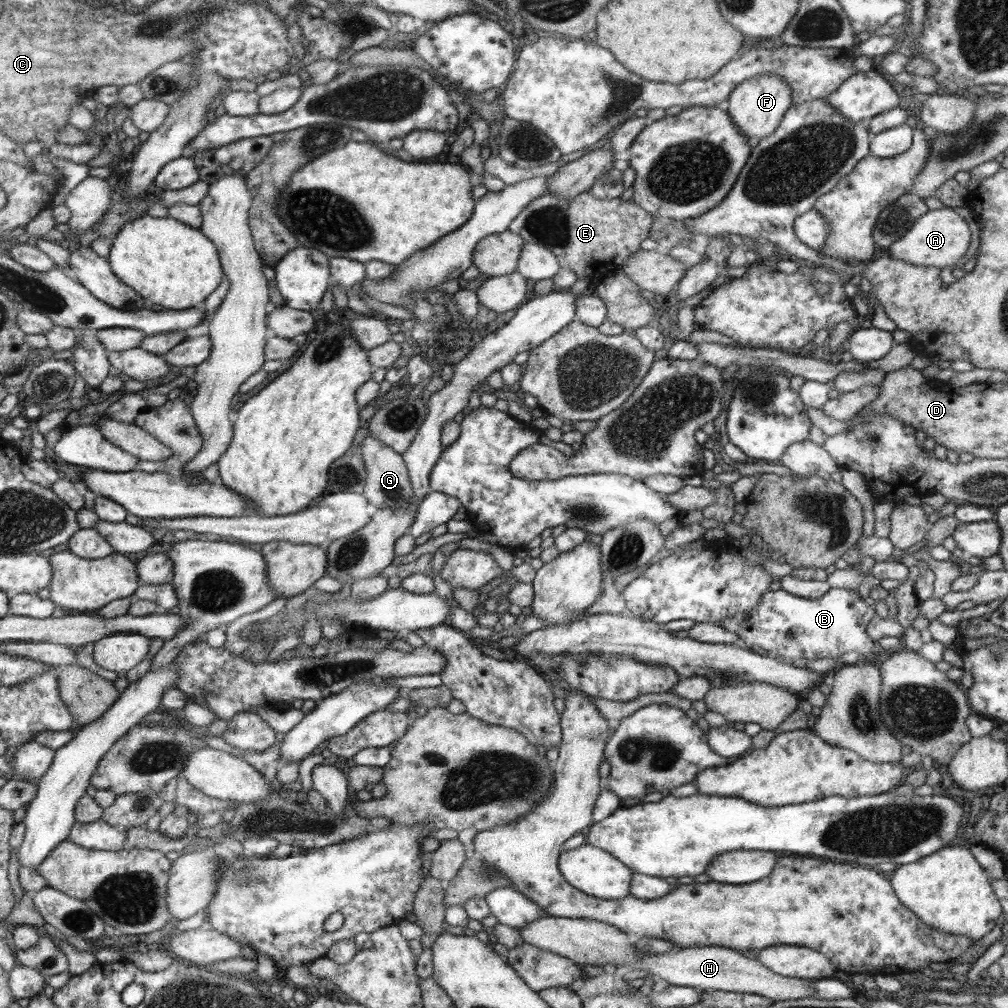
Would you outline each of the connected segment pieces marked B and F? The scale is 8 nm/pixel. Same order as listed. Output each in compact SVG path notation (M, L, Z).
M831 588L824 597L810 600L780 589L764 595L746 620L732 615L732 620L726 622L726 628L737 634L751 651L781 660L786 658L793 664L801 663L804 658L837 658L852 650L857 650L866 659L873 656L872 649L876 644L867 633L874 613L874 604L862 599L856 591Z
M760 74L752 80L740 83L724 105L728 114L736 125L743 131L743 135L750 141L750 147L770 136L783 122L783 116L787 115L792 107L791 85L777 74Z

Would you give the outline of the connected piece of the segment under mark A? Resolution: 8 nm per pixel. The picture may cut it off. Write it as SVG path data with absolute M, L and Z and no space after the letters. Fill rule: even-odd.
M943 207L929 210L916 220L904 236L889 246L888 255L916 266L953 268L970 248L970 236L972 233L968 223L954 209Z

